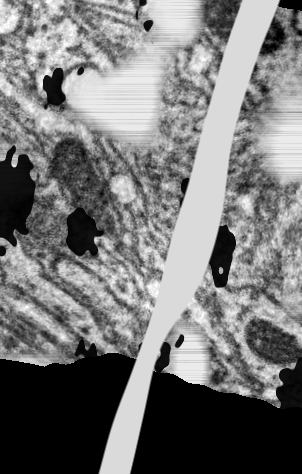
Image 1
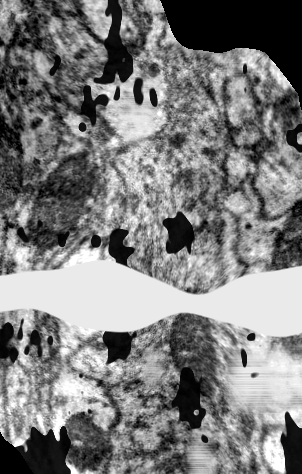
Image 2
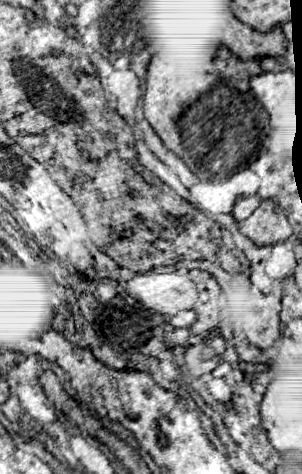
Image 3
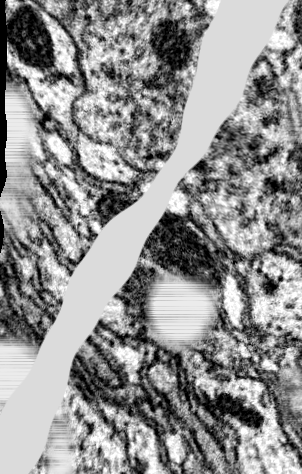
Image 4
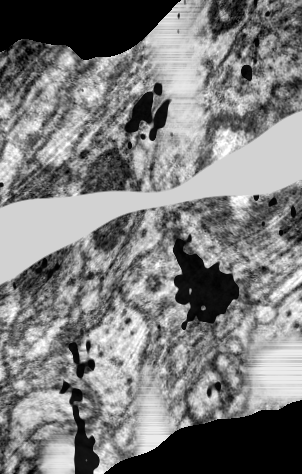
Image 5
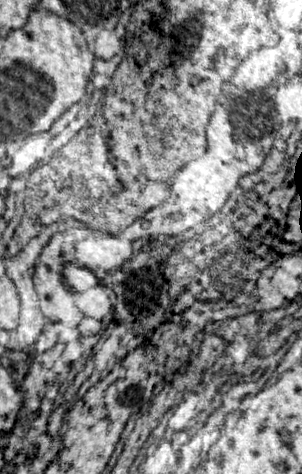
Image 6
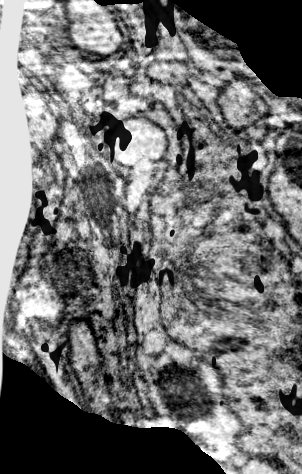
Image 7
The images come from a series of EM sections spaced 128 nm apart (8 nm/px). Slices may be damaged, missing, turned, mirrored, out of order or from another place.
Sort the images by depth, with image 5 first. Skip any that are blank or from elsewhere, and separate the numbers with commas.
5, 2, 4, 1, 7, 6, 3

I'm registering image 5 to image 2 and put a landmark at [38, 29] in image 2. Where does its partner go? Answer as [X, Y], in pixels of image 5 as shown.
[21, 364]

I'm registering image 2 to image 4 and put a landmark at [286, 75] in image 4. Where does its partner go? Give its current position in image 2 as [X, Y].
[230, 269]

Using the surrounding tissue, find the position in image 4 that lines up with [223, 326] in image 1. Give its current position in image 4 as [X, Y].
[40, 104]

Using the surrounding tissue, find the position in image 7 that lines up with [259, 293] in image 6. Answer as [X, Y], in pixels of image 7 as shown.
[39, 292]

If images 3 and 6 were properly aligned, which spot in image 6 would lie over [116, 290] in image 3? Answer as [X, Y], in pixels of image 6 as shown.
[144, 253]

